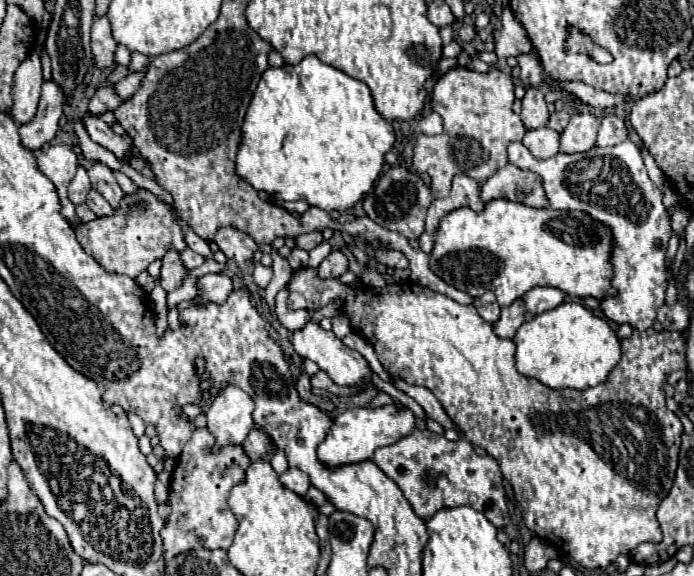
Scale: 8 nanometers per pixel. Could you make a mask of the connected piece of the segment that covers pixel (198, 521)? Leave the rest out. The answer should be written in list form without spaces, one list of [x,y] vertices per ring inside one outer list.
[[[195,429],[187,445],[183,447],[177,467],[171,477],[169,501],[171,515],[163,527],[163,559],[171,559],[183,551],[191,549],[229,549],[233,543],[233,535],[237,531],[237,519],[227,507],[227,497],[233,485],[245,479],[245,469],[251,459],[245,455],[243,447],[231,445],[219,449],[219,453],[211,453],[215,439],[207,429]]]

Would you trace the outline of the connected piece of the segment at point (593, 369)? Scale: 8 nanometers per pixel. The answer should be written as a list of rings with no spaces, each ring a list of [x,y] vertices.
[[[561,303],[551,311],[525,321],[513,337],[517,345],[515,367],[525,377],[535,377],[551,389],[589,389],[603,383],[619,363],[619,337],[607,319],[593,315],[581,303]]]

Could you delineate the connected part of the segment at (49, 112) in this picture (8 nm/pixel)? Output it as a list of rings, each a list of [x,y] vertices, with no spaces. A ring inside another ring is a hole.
[[[53,81],[43,83],[41,101],[35,119],[19,127],[23,147],[35,151],[55,137],[59,129],[59,119],[63,115],[63,99],[65,99],[63,91]]]

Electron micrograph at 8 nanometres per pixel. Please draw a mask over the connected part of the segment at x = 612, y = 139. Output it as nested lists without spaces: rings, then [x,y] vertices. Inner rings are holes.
[[[605,115],[603,121],[601,121],[601,127],[599,127],[597,145],[599,147],[611,147],[611,145],[617,145],[625,139],[627,139],[625,121],[617,115]]]

